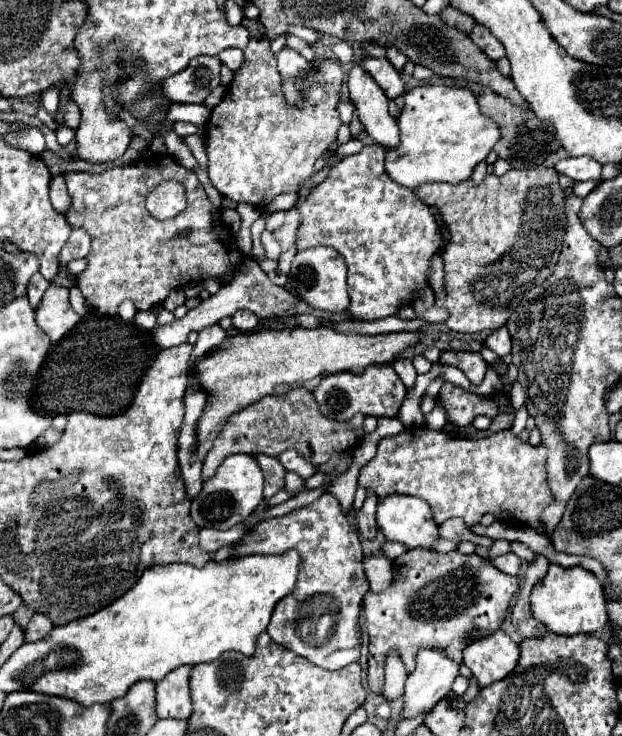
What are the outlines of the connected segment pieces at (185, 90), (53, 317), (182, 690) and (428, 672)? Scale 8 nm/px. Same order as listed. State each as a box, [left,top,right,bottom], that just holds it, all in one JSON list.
[[162,57,220,103],[36,283,80,343],[156,665,192,719],[402,649,460,719]]

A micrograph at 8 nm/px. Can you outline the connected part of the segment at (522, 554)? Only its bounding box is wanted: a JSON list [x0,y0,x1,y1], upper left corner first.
[510,541,536,563]

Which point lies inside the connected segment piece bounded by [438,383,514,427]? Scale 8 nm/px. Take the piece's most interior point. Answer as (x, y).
(461, 406)

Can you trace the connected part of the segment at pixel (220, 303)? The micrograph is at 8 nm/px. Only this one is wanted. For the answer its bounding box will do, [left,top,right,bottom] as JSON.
[152,257,298,349]

